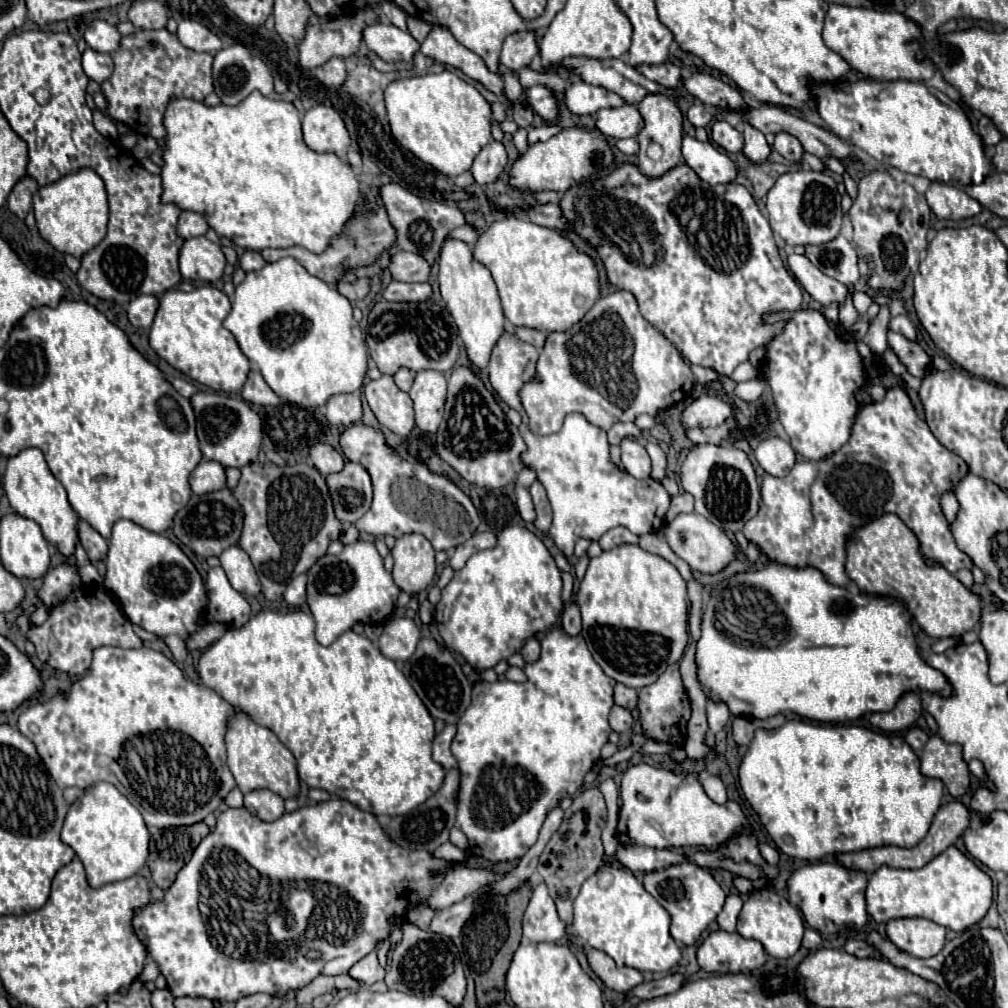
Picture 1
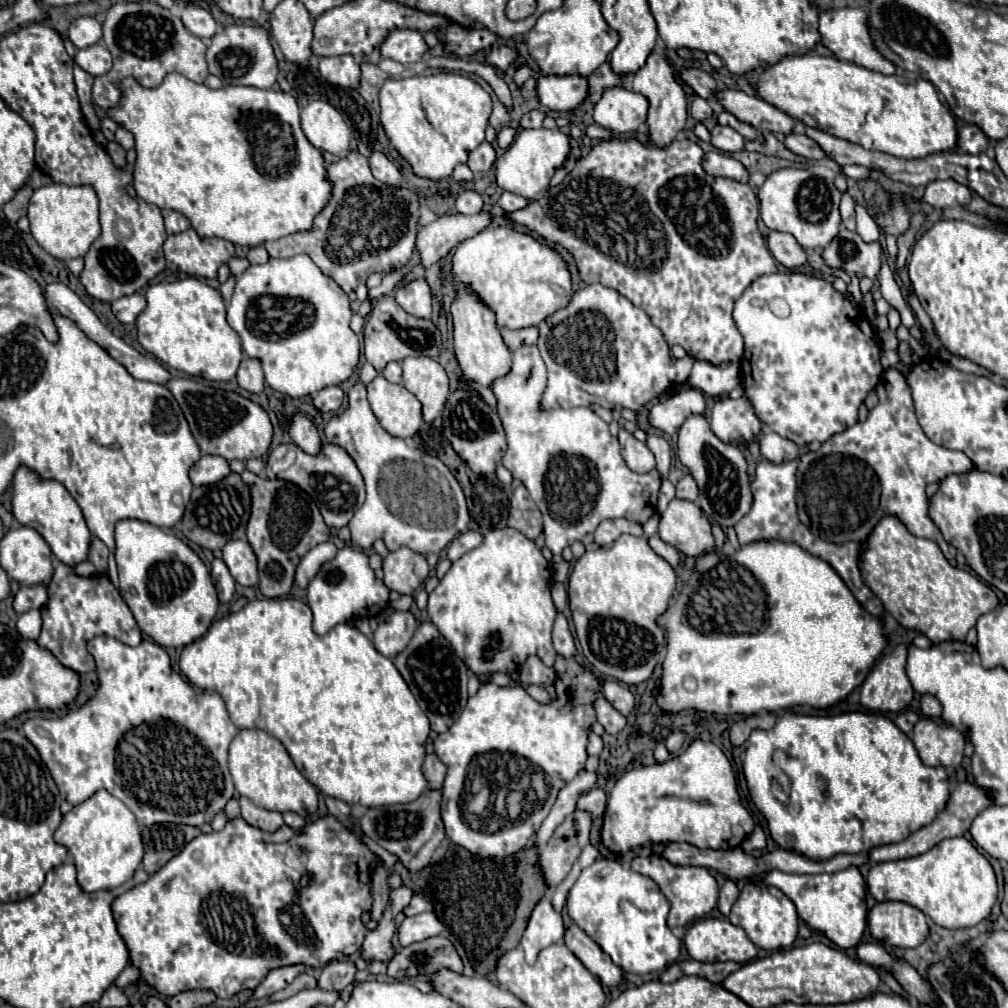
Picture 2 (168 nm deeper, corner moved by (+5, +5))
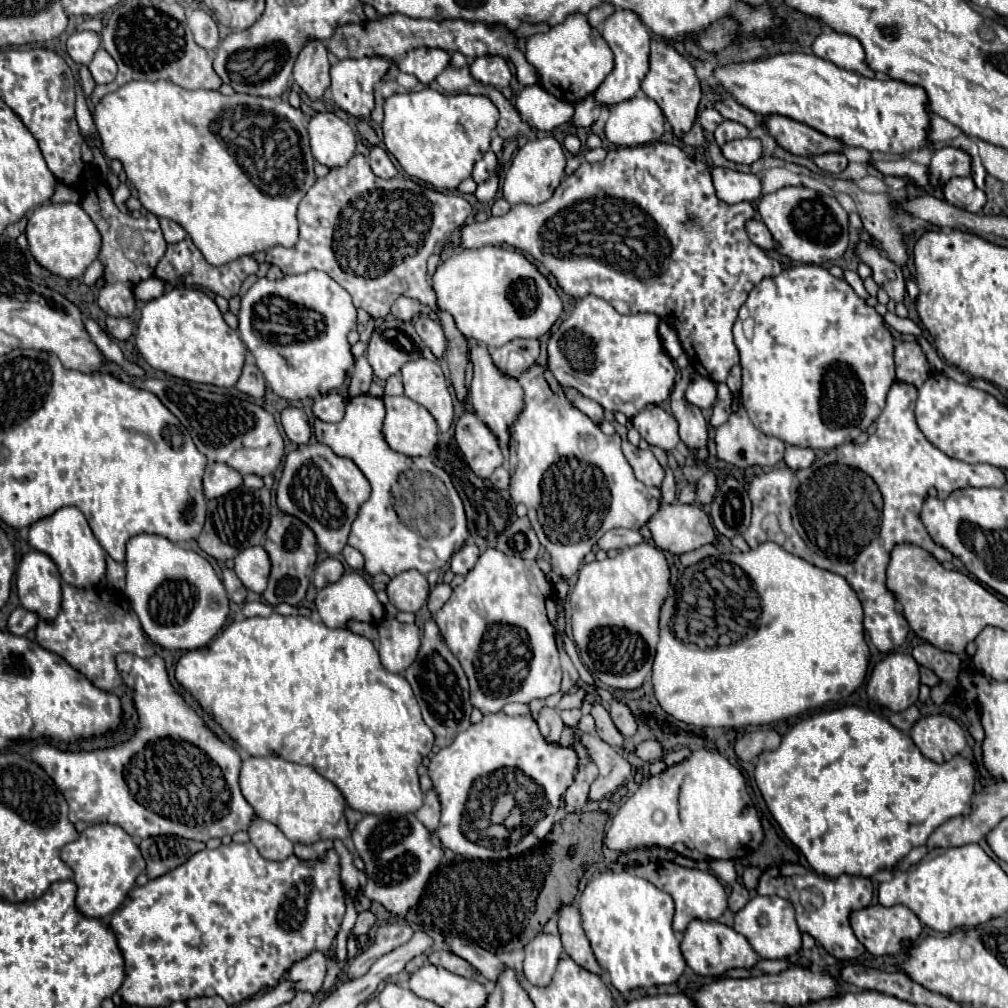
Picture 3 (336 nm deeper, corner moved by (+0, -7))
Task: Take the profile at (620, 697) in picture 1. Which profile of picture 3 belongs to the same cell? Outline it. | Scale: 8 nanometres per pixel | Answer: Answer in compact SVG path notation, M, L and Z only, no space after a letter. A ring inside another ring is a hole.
M597 689L597 691L599 691L599 697L601 697L601 699L609 699L609 713L611 713L611 719L613 719L615 727L621 731L621 735L623 735L623 737L635 735L637 723L635 723L633 713L631 713L623 703L619 703L617 699L613 699L613 695L611 695L609 691L605 691L605 689Z

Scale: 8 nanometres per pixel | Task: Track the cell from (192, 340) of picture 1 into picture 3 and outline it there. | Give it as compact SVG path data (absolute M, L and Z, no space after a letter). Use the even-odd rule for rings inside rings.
M174 287L147 301L141 309L137 329L137 349L157 371L217 387L233 387L241 375L245 345L243 341L239 345L239 333L229 329L215 301L198 288Z

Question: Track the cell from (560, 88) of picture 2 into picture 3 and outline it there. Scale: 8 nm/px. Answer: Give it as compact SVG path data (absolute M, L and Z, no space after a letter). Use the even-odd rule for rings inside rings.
M525 85L515 97L521 119L539 131L553 131L573 117L573 105L547 93L541 85Z

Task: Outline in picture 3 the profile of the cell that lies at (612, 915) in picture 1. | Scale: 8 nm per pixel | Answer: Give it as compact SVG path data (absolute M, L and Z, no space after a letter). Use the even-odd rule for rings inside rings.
M634 867L619 873L606 871L591 879L581 895L579 911L597 963L609 973L613 987L619 991L669 985L685 971L685 959L671 929L673 899L649 881L636 877Z

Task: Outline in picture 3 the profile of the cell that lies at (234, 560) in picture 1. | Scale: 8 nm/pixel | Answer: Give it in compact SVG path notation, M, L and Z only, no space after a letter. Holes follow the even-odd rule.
M247 547L243 553L235 557L235 573L243 581L243 585L255 593L263 593L267 587L267 577L271 571L271 561L267 551L257 547Z

